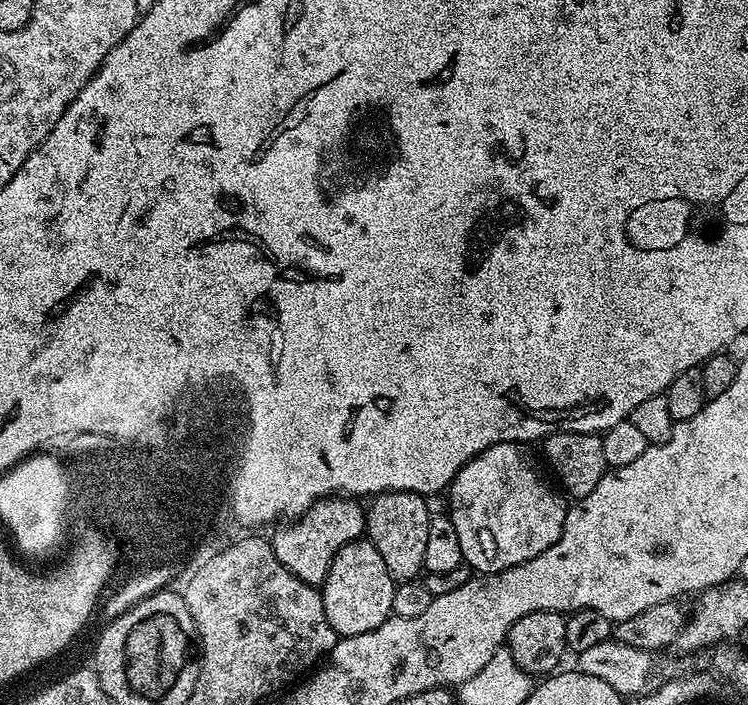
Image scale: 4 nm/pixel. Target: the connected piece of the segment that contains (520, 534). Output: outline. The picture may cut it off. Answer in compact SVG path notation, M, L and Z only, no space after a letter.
M495 444L482 450L482 454L470 458L470 462L466 462L462 470L458 470L446 489L447 515L452 517L454 531L458 533L463 561L475 573L488 575L529 561L530 558L542 554L542 550L554 546L554 542L558 542L562 534L562 526L566 522L569 509L569 505L564 504L565 497L555 487L552 489L544 485L543 478L528 465L527 458L520 451L515 444Z

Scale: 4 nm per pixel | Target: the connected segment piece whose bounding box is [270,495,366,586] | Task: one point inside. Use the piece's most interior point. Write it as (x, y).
(307, 545)

